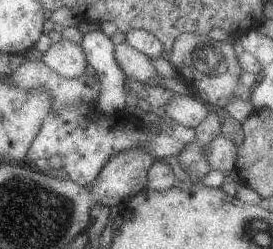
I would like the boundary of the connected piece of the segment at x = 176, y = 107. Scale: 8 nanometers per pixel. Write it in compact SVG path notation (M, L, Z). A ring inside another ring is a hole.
M174 93L164 107L165 117L177 122L184 128L195 129L202 120L206 120L211 108L197 96L189 97Z

